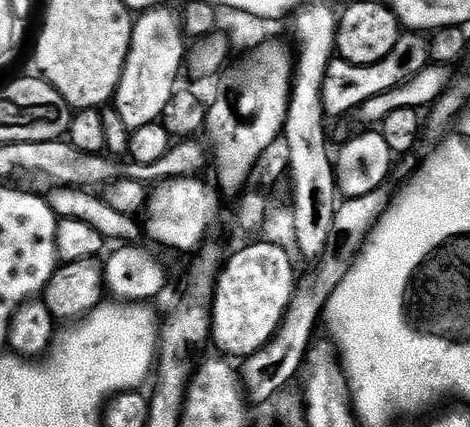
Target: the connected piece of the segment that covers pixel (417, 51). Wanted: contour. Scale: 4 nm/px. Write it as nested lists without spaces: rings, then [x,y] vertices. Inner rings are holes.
[[[420,33],[401,34],[390,54],[374,65],[354,65],[339,57],[333,58],[321,81],[320,101],[324,106],[324,114],[332,117],[344,115],[347,111],[355,112],[366,101],[370,101],[370,97],[378,97],[378,93],[386,93],[399,83],[414,78],[429,63],[428,39]]]

